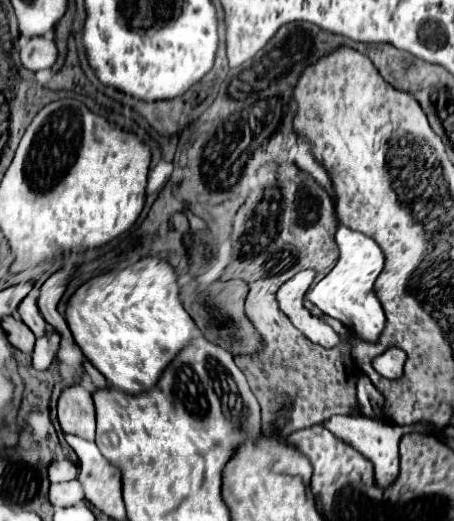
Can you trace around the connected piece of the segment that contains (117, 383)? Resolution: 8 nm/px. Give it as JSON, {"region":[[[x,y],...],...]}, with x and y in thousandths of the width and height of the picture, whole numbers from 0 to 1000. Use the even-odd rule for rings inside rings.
{"region":[[[315,493],[315,497],[306,497],[302,505],[293,505],[293,509],[275,512],[275,516],[267,516],[267,520],[258,520],[258,524],[249,524],[249,528],[231,528],[231,524],[227,524],[227,528],[205,532],[200,539],[192,539],[187,547],[178,547],[178,551],[152,570],[152,578],[148,578],[148,597],[143,597],[143,612],[148,612],[148,624],[152,624],[156,639],[161,639],[165,658],[170,658],[170,662],[178,666],[178,674],[187,678],[192,693],[196,693],[249,743],[258,743],[258,747],[267,747],[267,750],[275,750],[275,754],[289,754],[289,758],[315,754],[315,750],[333,747],[333,743],[346,735],[350,720],[355,720],[359,708],[377,697],[377,689],[394,678],[394,670],[403,670],[403,666],[421,655],[421,635],[430,631],[425,612],[416,608],[416,601],[403,593],[403,585],[399,585],[399,578],[394,578],[390,524],[385,524],[385,516],[381,516],[363,497],[355,497],[355,493]]]}

